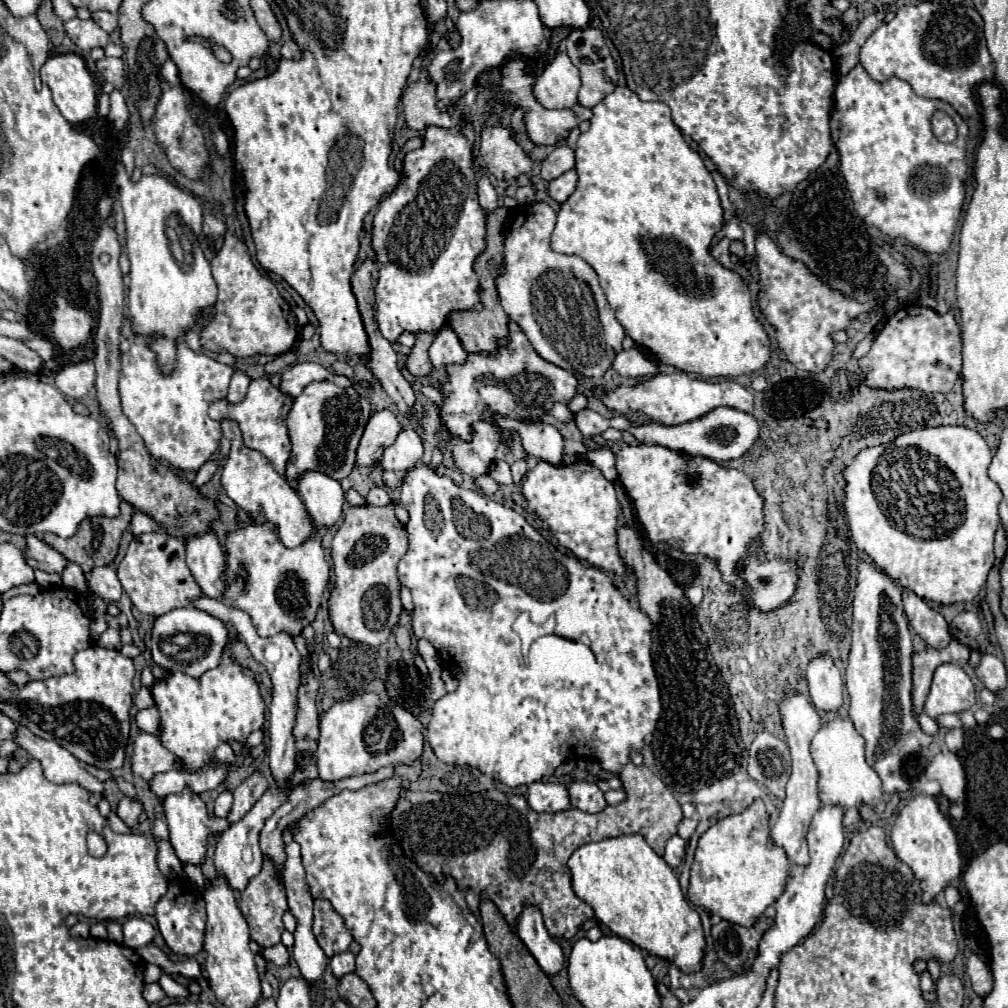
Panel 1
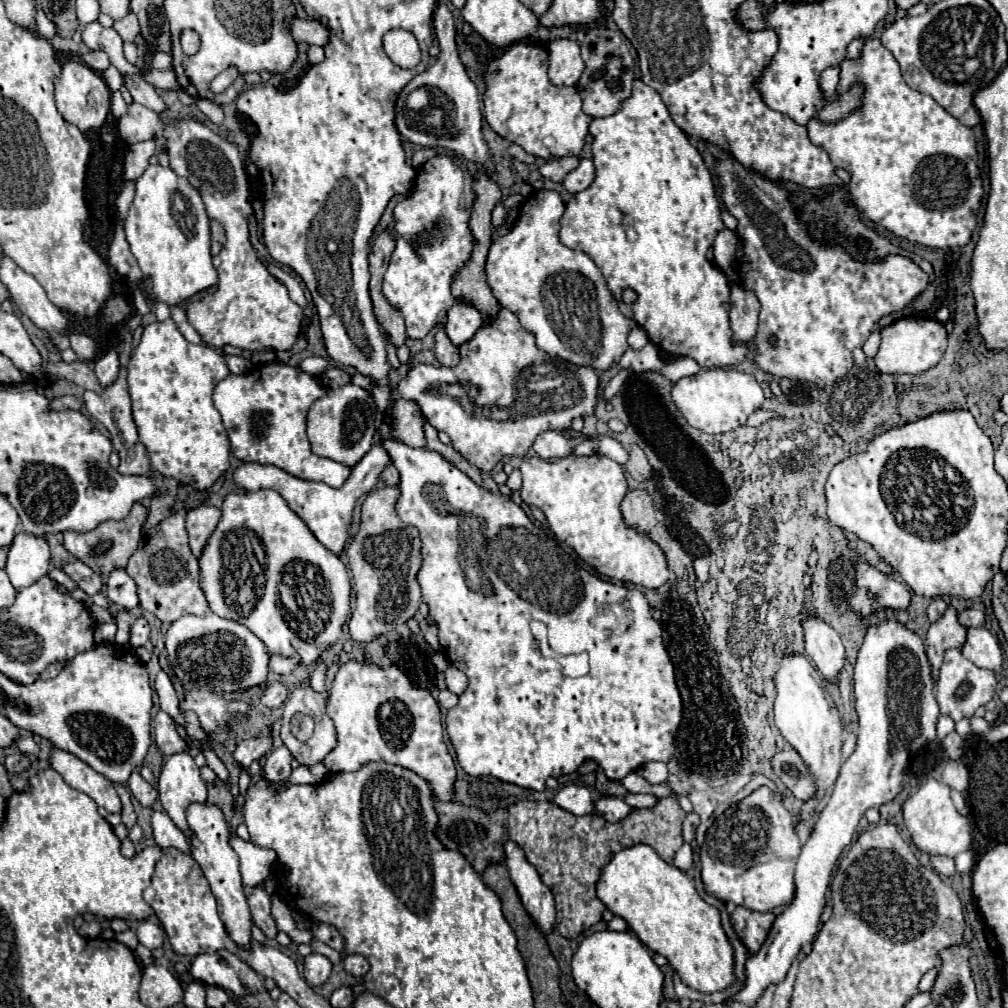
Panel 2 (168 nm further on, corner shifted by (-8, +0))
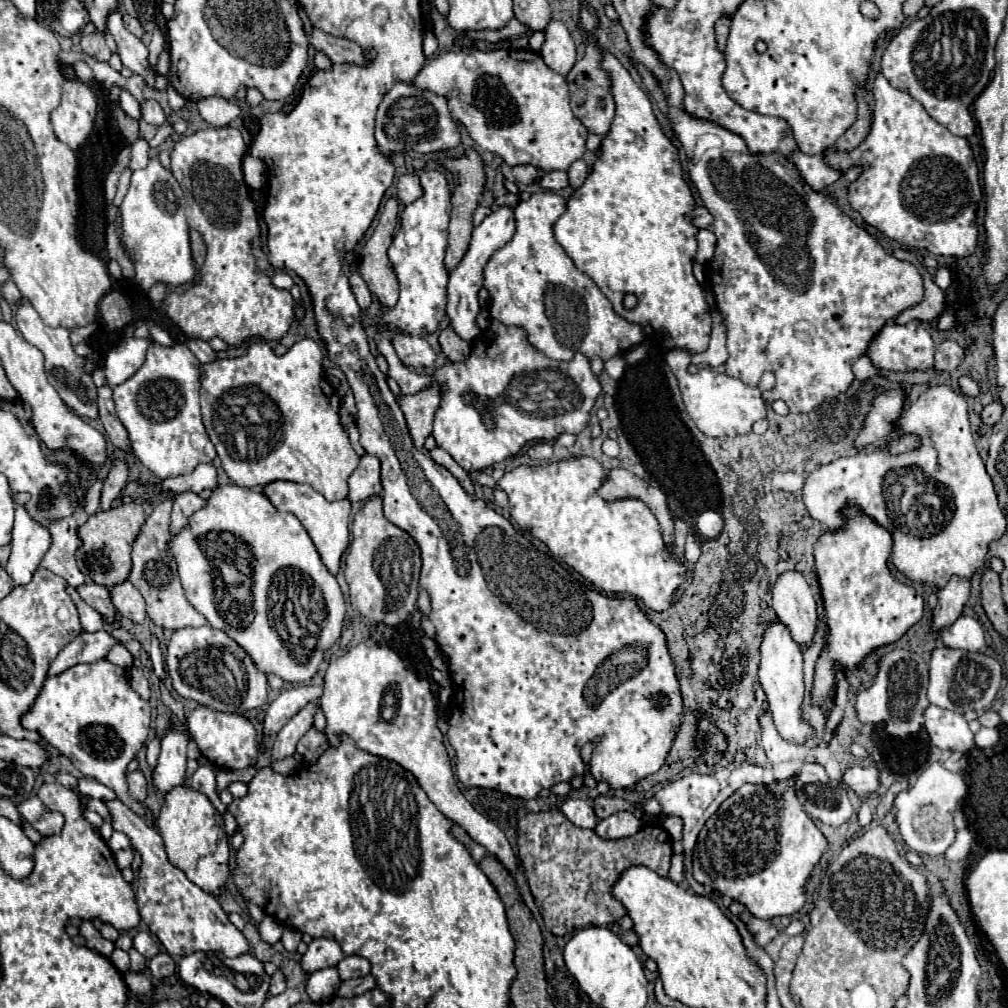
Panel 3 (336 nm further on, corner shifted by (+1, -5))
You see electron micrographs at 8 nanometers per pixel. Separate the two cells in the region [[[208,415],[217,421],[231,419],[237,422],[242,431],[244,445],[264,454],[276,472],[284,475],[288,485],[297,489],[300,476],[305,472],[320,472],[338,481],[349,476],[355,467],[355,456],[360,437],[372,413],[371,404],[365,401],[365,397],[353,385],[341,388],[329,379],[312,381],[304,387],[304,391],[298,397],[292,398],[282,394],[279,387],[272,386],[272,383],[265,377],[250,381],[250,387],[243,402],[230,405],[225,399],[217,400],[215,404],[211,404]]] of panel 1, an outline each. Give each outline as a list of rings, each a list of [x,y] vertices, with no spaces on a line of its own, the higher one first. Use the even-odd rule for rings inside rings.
[[[267,377],[257,378],[257,380],[250,381],[250,387],[243,402],[230,405],[225,399],[217,400],[215,404],[211,404],[208,415],[217,421],[231,419],[237,422],[240,425],[240,431],[242,431],[244,445],[264,454],[276,472],[283,475],[291,452],[285,420],[292,403],[293,398],[282,394],[279,387],[272,386]]]
[[[329,379],[312,381],[307,384],[304,391],[298,397],[293,398],[293,403],[285,420],[291,444],[290,457],[283,474],[288,485],[297,489],[300,476],[310,471],[320,472],[338,481],[349,476],[355,467],[355,456],[360,437],[364,433],[366,423],[371,415],[371,404],[365,401],[365,397],[353,385],[341,388]]]

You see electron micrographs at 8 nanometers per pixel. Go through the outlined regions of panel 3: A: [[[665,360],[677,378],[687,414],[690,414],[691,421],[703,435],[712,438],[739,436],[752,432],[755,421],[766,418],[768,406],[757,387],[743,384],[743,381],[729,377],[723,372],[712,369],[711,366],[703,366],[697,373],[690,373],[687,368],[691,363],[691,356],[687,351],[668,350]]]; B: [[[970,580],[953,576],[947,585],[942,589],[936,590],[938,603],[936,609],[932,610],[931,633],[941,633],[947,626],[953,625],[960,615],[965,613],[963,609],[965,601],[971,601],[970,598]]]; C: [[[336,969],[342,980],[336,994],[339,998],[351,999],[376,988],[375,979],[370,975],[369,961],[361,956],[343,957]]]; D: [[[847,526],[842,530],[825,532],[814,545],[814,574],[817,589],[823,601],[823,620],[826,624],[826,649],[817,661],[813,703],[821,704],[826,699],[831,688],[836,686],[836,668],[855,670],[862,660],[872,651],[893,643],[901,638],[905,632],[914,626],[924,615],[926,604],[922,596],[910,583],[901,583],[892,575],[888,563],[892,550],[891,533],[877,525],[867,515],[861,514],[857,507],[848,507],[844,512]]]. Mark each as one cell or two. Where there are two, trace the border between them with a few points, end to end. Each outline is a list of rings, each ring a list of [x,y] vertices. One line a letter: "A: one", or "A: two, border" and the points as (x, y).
A: one
B: one
C: two, border (369, 975), (355, 978), (342, 981)
D: one

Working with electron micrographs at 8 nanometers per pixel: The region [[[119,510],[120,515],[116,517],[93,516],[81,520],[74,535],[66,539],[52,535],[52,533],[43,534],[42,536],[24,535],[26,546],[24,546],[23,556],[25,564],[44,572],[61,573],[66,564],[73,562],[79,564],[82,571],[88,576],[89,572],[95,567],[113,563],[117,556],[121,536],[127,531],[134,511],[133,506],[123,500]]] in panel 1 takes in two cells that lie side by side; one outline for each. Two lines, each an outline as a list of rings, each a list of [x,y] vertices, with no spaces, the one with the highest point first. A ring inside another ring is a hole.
[[[121,501],[120,515],[116,517],[93,516],[81,520],[78,529],[73,536],[69,538],[60,538],[60,536],[47,533],[42,535],[42,539],[48,547],[54,548],[60,555],[64,556],[68,563],[73,562],[80,565],[82,571],[88,576],[89,572],[95,567],[106,566],[113,563],[117,556],[121,536],[127,531],[130,525],[133,506],[129,502]]]
[[[27,534],[23,538],[26,544],[23,556],[28,567],[44,572],[61,573],[66,564],[69,564],[64,556],[45,544],[42,536]]]

